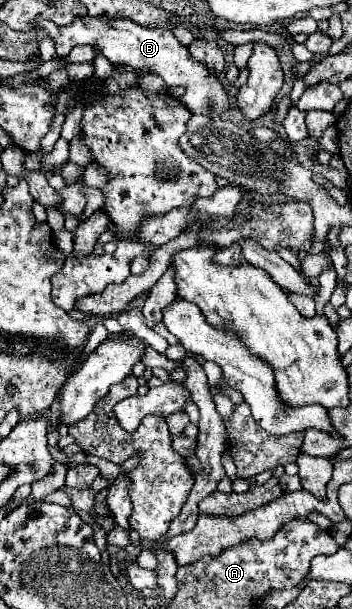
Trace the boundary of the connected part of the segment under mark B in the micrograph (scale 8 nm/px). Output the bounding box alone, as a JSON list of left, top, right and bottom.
[51,18,237,116]

